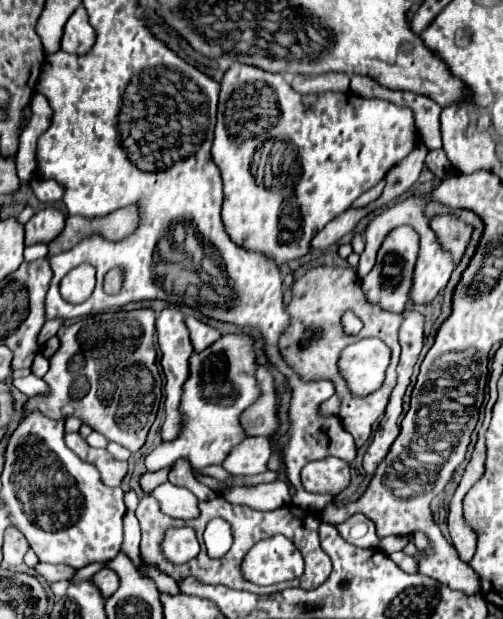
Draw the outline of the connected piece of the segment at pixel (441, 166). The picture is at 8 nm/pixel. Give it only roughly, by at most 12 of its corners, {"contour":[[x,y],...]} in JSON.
{"contour":[[442,148],[430,150],[425,166],[442,179],[450,174],[450,162]]}

